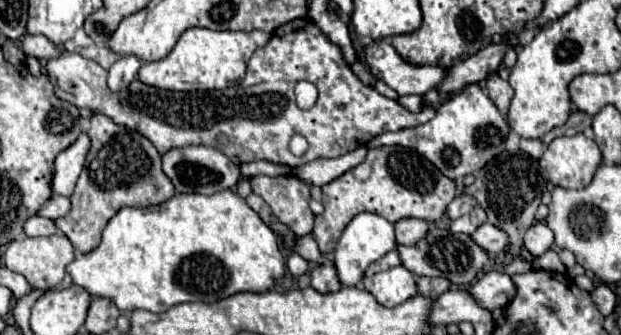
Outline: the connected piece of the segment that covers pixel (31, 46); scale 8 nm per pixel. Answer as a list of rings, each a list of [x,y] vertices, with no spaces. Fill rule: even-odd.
[[[24,35],[22,39],[22,51],[24,55],[30,55],[30,57],[44,57],[44,59],[50,59],[50,57],[56,57],[60,53],[58,45],[54,45],[48,37],[42,37],[42,35]]]

